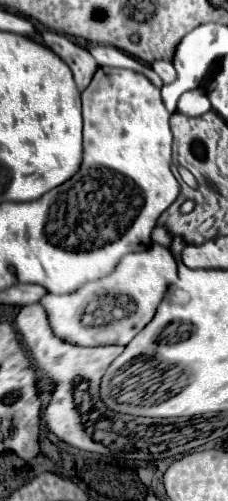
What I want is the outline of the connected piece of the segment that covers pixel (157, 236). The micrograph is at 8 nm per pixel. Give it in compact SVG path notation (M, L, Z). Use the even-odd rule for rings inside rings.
M155 227L153 231L151 231L151 241L155 243L155 245L161 245L161 247L167 247L169 251L171 251L171 241L173 241L173 237L171 237L171 233L165 229L165 227Z

